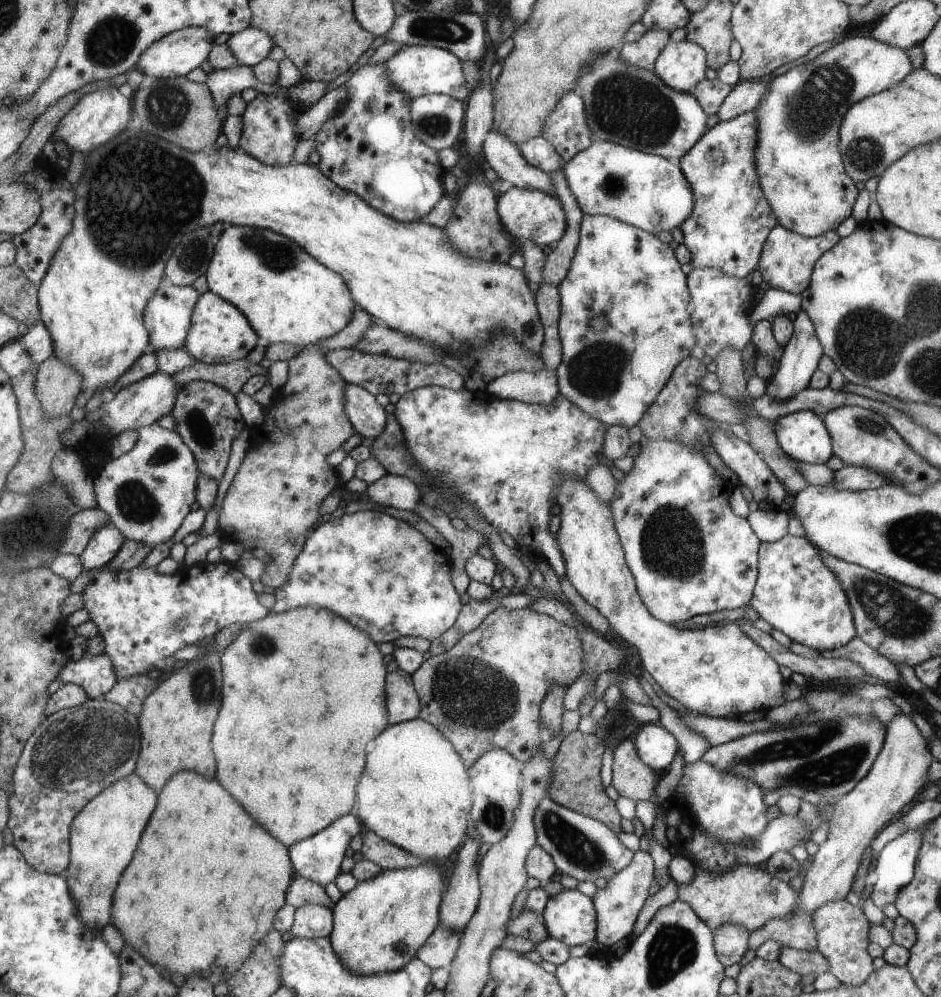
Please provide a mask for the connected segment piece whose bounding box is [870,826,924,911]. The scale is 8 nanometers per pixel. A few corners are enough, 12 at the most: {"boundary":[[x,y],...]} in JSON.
{"boundary":[[923,830],[885,844],[872,865],[870,899],[881,911],[913,878]]}

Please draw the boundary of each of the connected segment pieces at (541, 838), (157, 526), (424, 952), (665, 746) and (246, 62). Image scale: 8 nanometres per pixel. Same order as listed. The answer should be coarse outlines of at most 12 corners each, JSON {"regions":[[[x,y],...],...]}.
{"regions":[[[549,797],[536,845],[577,882],[611,881],[632,861],[604,823]],[[152,423],[91,476],[124,540],[153,548],[191,510],[200,472]],[[437,926],[416,958],[429,968],[448,968],[459,930]],[[641,726],[632,741],[641,762],[665,770],[677,752],[671,732]],[[251,24],[225,42],[238,65],[253,67],[273,47]]]}

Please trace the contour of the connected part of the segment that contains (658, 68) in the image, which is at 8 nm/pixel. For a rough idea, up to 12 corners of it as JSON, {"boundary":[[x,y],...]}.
{"boundary":[[669,40],[652,72],[689,92],[707,70],[701,46]]}

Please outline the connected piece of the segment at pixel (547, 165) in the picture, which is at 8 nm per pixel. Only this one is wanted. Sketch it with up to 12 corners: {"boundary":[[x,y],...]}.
{"boundary":[[542,137],[517,148],[529,166],[547,175],[564,166]]}

